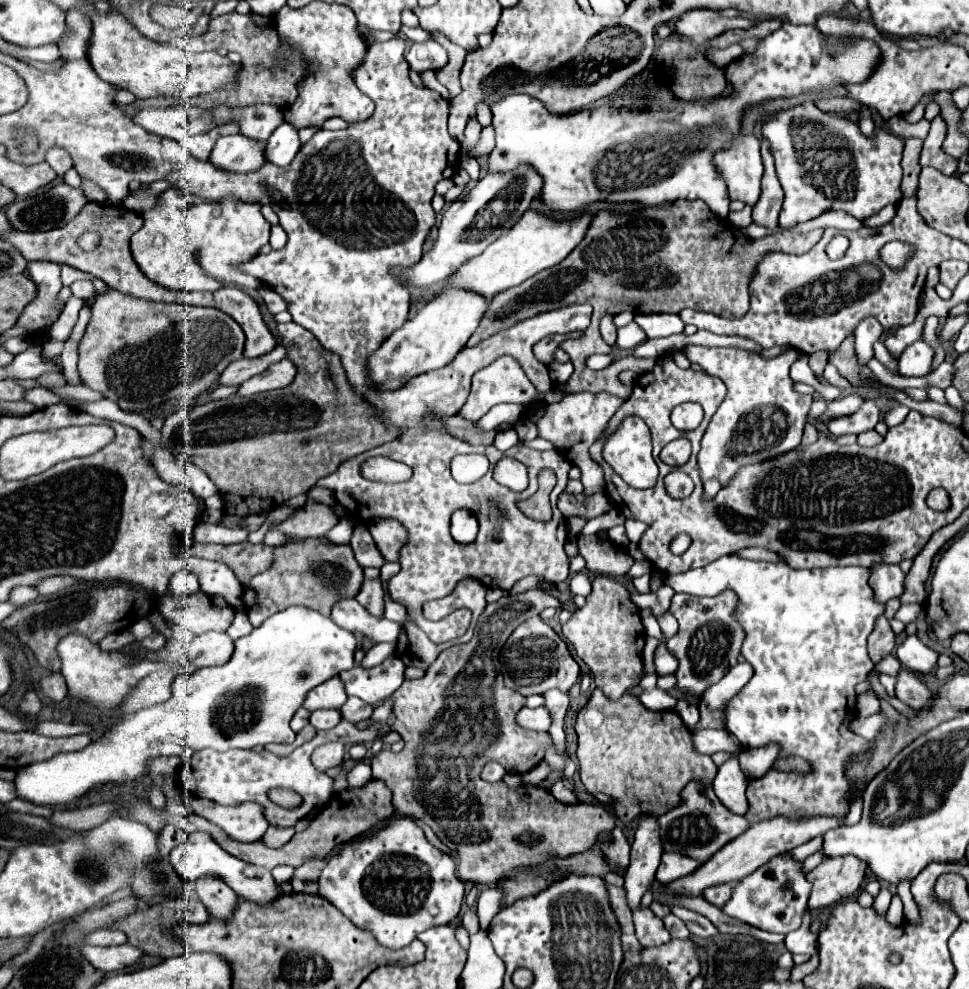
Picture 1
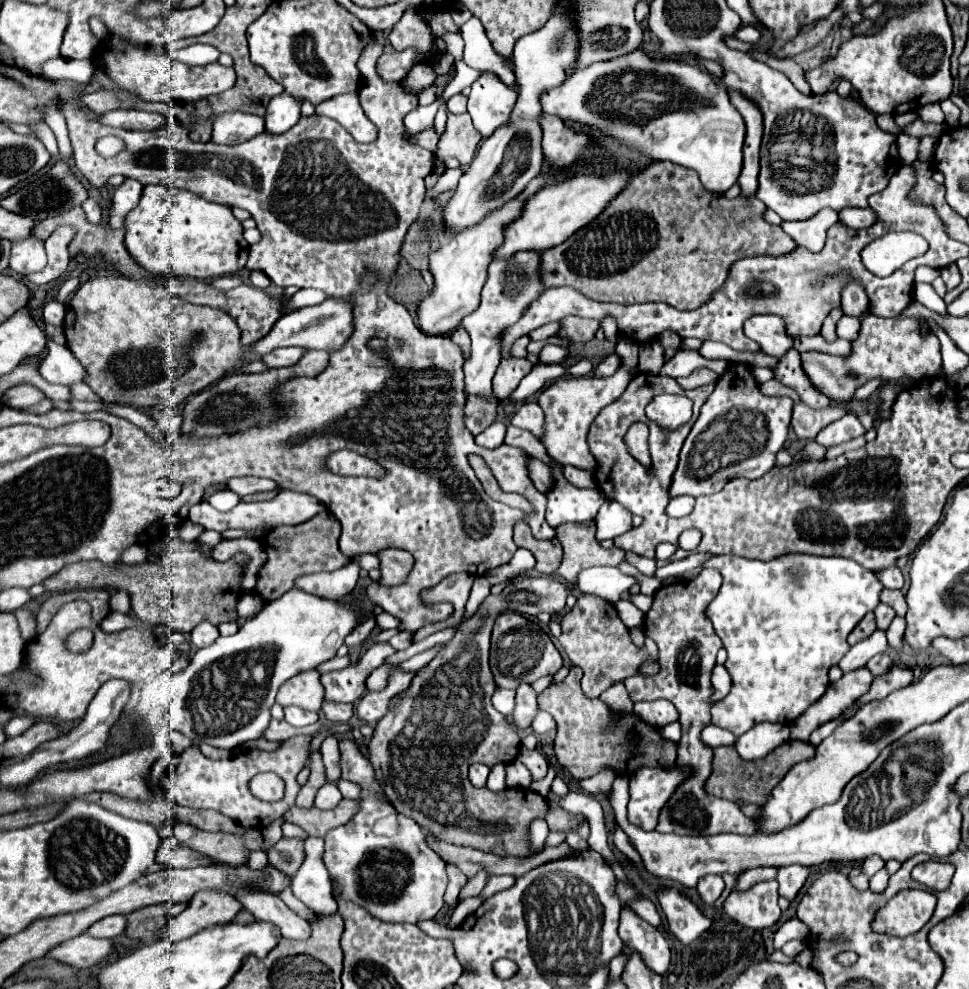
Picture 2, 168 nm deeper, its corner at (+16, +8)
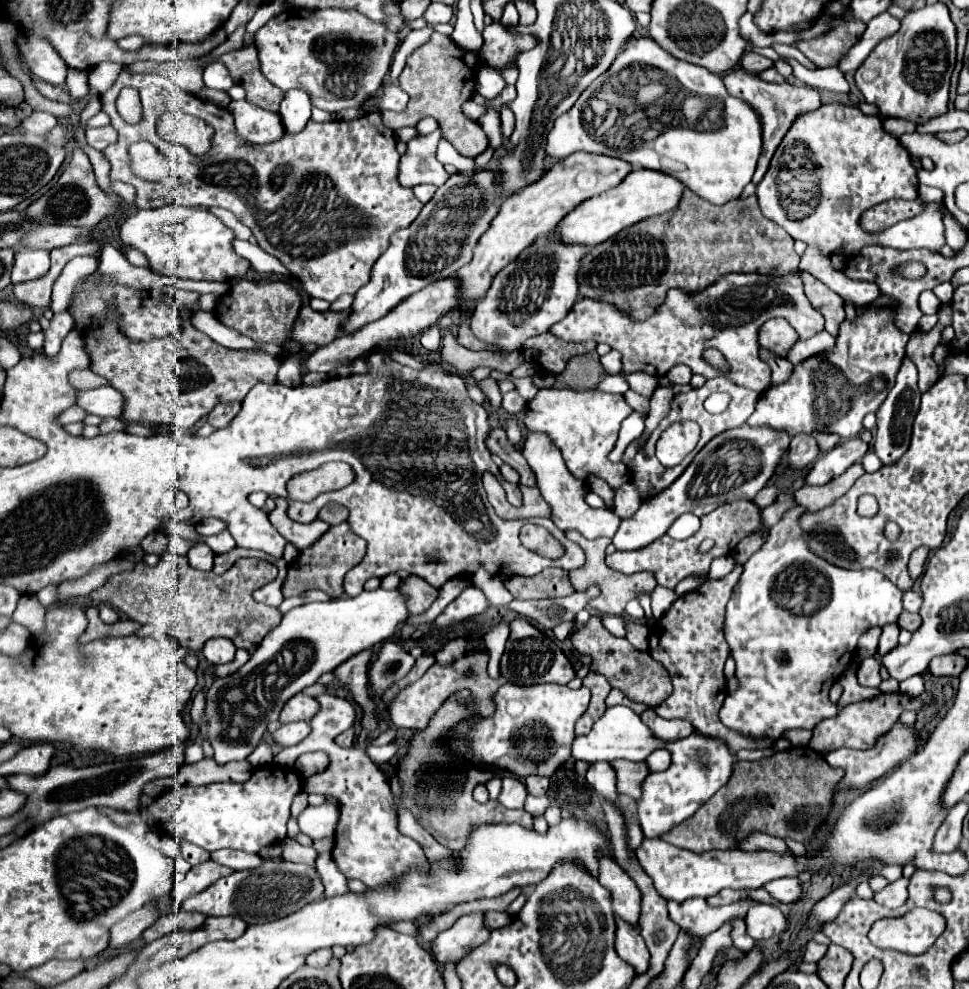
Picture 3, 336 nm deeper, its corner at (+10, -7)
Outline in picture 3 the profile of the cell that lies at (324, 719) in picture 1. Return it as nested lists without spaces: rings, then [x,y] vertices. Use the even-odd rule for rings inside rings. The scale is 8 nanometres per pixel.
[[[298,721],[298,723],[290,723],[290,725],[280,725],[280,729],[276,729],[272,733],[272,741],[280,747],[290,747],[290,745],[296,745],[302,739],[306,739],[308,733],[310,733],[310,725],[306,721]]]

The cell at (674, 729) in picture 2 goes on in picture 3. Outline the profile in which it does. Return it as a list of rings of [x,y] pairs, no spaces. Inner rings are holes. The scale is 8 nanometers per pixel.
[[[658,749],[648,757],[648,765],[652,771],[666,771],[670,767],[670,753],[666,749]]]

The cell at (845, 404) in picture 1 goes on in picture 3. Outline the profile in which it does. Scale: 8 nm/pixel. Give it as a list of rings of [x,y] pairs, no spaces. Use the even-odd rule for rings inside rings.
[[[796,435],[792,441],[790,441],[790,449],[788,449],[788,467],[790,469],[806,469],[810,467],[816,457],[820,455],[820,449],[814,441],[812,435]]]

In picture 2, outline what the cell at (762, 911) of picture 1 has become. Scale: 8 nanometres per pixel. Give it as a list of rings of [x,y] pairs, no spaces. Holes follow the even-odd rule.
[[[766,880],[752,884],[748,890],[734,890],[724,900],[724,912],[738,924],[748,928],[768,928],[780,920],[778,884]]]

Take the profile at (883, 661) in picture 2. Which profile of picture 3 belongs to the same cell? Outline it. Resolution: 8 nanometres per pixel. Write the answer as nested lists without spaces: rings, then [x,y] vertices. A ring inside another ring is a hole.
[[[866,657],[858,669],[858,683],[864,687],[878,687],[880,681],[880,661],[876,657]]]

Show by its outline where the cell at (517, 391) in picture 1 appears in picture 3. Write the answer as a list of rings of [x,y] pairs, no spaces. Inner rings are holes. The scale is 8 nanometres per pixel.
[[[556,231],[534,239],[514,263],[508,263],[494,277],[486,295],[476,303],[472,313],[472,333],[486,343],[500,345],[504,351],[516,351],[526,339],[546,333],[554,323],[562,321],[570,307],[580,297],[578,291],[578,271],[584,257],[588,257],[592,247],[566,245]]]

